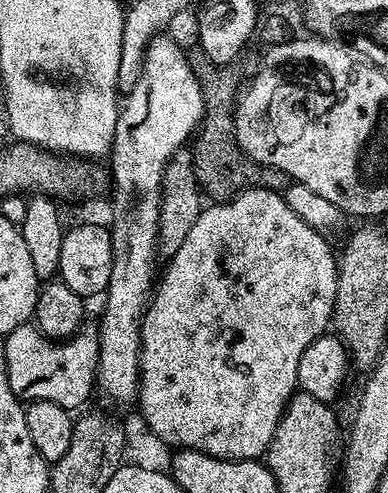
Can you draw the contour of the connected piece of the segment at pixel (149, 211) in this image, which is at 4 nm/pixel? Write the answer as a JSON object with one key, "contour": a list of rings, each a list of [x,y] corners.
{"contour":[[[161,32],[149,39],[149,44],[145,48],[145,58],[141,61],[141,75],[137,77],[135,88],[131,88],[123,98],[123,105],[120,107],[115,132],[113,133],[113,148],[111,159],[113,158],[113,182],[117,187],[113,190],[113,226],[111,233],[113,235],[113,263],[111,264],[111,280],[109,289],[103,295],[105,301],[105,311],[101,314],[101,326],[97,330],[97,339],[99,340],[99,364],[97,365],[97,381],[95,390],[98,395],[102,394],[113,406],[133,406],[137,400],[137,385],[141,383],[141,317],[145,314],[145,308],[151,301],[151,295],[155,289],[155,275],[158,273],[157,265],[157,229],[159,228],[159,210],[161,207],[161,177],[165,171],[165,166],[171,160],[171,156],[182,149],[190,141],[194,132],[200,127],[205,117],[205,96],[201,89],[198,75],[195,73],[186,51],[181,51],[181,46],[173,38],[168,38],[168,33]]]}

